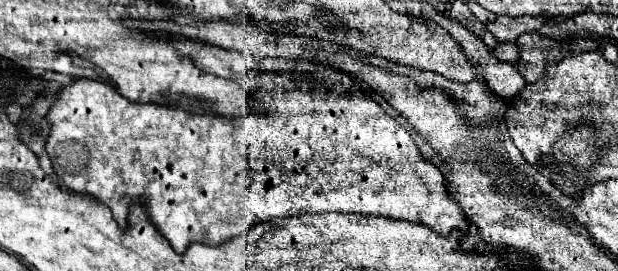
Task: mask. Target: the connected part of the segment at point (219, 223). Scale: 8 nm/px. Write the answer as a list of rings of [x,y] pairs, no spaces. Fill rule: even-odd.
[[[163,21],[163,25],[167,25],[167,33],[209,43],[203,45],[193,41],[179,41],[177,49],[183,55],[195,57],[197,65],[207,67],[207,71],[213,75],[245,81],[241,87],[249,93],[253,81],[253,95],[261,103],[265,102],[271,113],[275,113],[273,119],[267,121],[257,117],[255,109],[252,109],[249,113],[251,123],[259,123],[259,127],[255,127],[255,131],[243,131],[243,119],[219,119],[155,103],[135,103],[119,95],[105,81],[79,79],[67,85],[61,91],[59,101],[51,105],[51,111],[47,115],[47,119],[51,121],[51,135],[45,149],[49,153],[53,171],[61,179],[61,185],[71,193],[89,195],[107,205],[121,229],[129,227],[129,207],[139,201],[157,231],[171,243],[173,251],[183,255],[191,243],[219,245],[237,235],[243,235],[247,229],[251,229],[251,225],[267,223],[277,217],[283,219],[283,207],[279,207],[279,203],[275,203],[275,207],[263,207],[263,195],[259,195],[259,199],[251,203],[251,187],[247,187],[247,175],[251,175],[251,167],[255,167],[255,163],[259,163],[259,167],[271,167],[271,159],[279,159],[279,163],[283,163],[283,167],[287,167],[291,175],[307,179],[307,183],[303,183],[303,213],[335,211],[405,219],[429,225],[441,235],[449,235],[453,229],[467,229],[463,209],[449,195],[441,171],[423,159],[409,131],[399,123],[399,119],[389,115],[385,107],[373,97],[373,93],[367,93],[361,85],[357,85],[351,75],[318,64],[317,59],[307,60],[309,53],[301,47],[301,41],[297,37],[269,33],[259,27],[241,23],[235,25],[227,21],[195,25],[175,25],[173,21]]]

